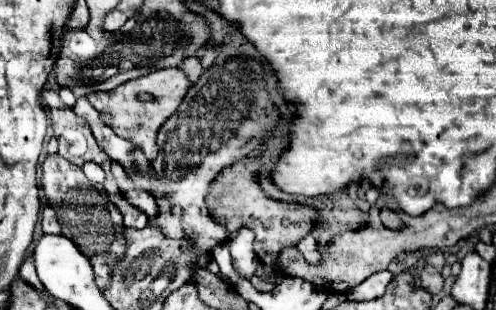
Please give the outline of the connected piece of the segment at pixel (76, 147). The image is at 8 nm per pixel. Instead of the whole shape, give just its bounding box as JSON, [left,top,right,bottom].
[44,91,112,179]

